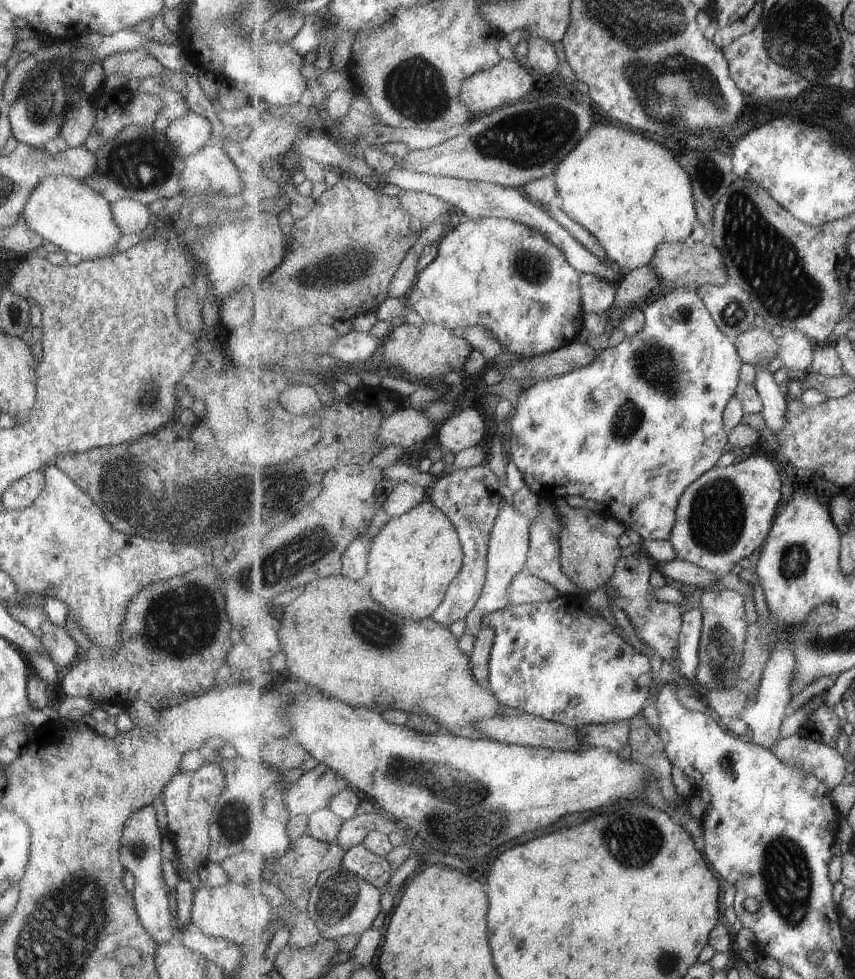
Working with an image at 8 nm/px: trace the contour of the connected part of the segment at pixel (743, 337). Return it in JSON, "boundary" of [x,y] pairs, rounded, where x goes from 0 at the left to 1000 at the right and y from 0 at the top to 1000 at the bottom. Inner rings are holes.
{"boundary":[[[880,333],[858,347],[871,371],[884,375],[897,374],[909,364],[909,349],[897,335]]]}

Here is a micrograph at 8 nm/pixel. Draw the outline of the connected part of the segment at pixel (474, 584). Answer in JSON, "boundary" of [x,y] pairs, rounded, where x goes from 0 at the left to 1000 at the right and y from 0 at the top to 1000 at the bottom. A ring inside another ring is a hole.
{"boundary":[[[568,474],[547,479],[522,480],[502,501],[501,510],[529,531],[543,558],[543,580],[526,598],[520,613],[504,629],[522,640],[544,632],[565,607],[571,587],[572,555],[589,512],[584,496],[586,494],[581,484]]]}

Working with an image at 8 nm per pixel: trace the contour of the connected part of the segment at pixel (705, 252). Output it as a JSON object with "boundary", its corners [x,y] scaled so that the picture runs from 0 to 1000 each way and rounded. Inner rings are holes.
{"boundary":[[[822,247],[778,248],[768,254],[766,264],[761,267],[773,288],[786,295],[793,292],[847,291],[853,289],[851,272],[847,259],[836,251]]]}

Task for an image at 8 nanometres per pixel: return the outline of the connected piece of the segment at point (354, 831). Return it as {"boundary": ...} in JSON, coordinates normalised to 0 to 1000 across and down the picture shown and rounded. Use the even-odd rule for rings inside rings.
{"boundary":[[[439,826],[433,830],[418,832],[415,836],[402,839],[394,860],[407,869],[420,864],[433,850],[446,849],[456,853],[460,849],[464,849],[464,846],[469,846],[469,843],[453,831]]]}

